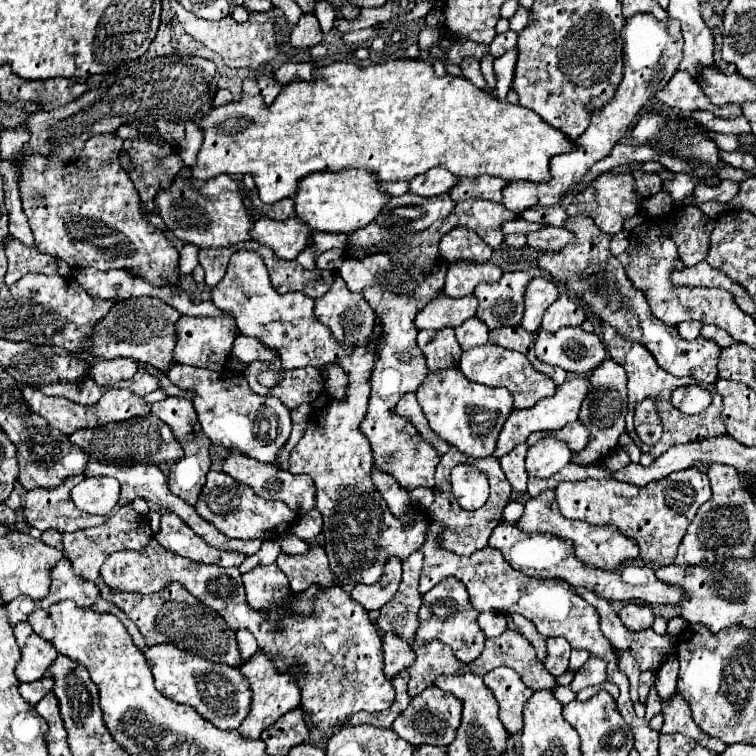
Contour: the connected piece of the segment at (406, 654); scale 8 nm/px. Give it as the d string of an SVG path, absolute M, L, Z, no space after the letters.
M386 633L382 637L384 645L384 675L388 679L396 677L400 671L408 669L416 661L416 653L408 641L398 637L396 633Z

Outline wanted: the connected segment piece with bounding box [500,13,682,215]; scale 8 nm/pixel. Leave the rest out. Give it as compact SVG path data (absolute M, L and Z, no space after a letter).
M644 13L632 15L630 19L626 19L622 27L622 39L624 39L624 79L618 85L612 103L608 103L608 107L604 107L600 113L592 115L588 131L584 131L584 135L576 139L578 147L576 151L552 157L550 161L552 179L548 183L510 181L506 187L502 187L500 203L508 211L520 215L522 211L534 205L544 205L544 207L556 205L560 201L560 195L564 195L564 191L568 191L568 187L572 187L576 179L582 179L588 167L610 155L618 139L626 135L638 111L656 95L656 91L660 91L668 83L670 75L678 69L678 63L682 61L682 33L680 33L680 23L676 23L674 19L658 21L654 15L644 15Z

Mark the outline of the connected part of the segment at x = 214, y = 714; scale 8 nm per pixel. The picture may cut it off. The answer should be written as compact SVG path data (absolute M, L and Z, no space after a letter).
M154 645L146 651L148 667L154 675L156 689L166 695L168 699L184 705L192 705L202 717L214 723L220 729L236 729L244 715L248 715L250 707L250 693L248 681L236 667L224 663L212 663L208 659L200 659L184 649L170 647L170 645Z

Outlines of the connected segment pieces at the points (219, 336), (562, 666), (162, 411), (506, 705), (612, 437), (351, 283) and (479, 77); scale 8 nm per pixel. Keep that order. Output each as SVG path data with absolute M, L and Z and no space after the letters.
M224 315L220 319L200 319L200 317L180 317L176 323L176 347L174 347L174 361L186 363L194 367L208 367L208 369L222 369L232 353L232 343L236 339L236 321L232 315Z
M552 637L548 639L548 657L544 661L544 667L552 675L562 675L568 669L568 657L570 657L570 643L564 641L562 637Z
M168 397L164 401L158 401L152 405L152 415L160 417L166 425L170 425L170 429L174 431L174 435L180 439L180 445L184 447L184 457L178 459L168 475L168 489L178 495L180 499L184 499L188 505L196 503L196 495L200 493L200 487L204 485L206 473L210 471L210 463L212 459L208 457L208 447L212 445L210 439L200 431L200 423L196 419L192 401L188 399L180 399L180 397Z
M496 667L484 675L484 683L494 693L500 707L500 721L508 733L522 731L522 707L534 693L528 689L514 669Z
M608 359L608 361L600 363L600 367L596 367L588 379L590 379L590 391L588 391L588 399L584 399L584 403L582 403L578 421L582 425L586 425L586 429L590 431L590 441L582 451L572 453L572 459L570 459L572 463L584 463L584 465L604 461L608 457L608 453L612 455L618 449L618 439L626 431L624 417L628 413L626 371L624 371L624 367L620 367L620 363Z
M372 253L372 255L366 255L364 259L344 259L342 267L338 269L342 279L346 281L348 289L358 289L364 295L364 299L370 303L370 307L378 315L380 329L382 329L382 335L378 341L380 343L378 359L374 361L374 369L368 379L368 383L370 383L368 411L366 411L364 421L360 423L360 431L368 437L368 441L372 445L372 453L374 453L374 465L380 467L380 471L392 473L396 477L396 481L400 481L400 475L402 475L400 485L404 489L414 489L420 485L434 487L434 469L436 469L436 463L440 461L440 457L420 437L416 427L406 417L400 417L394 413L394 407L396 407L400 395L404 395L408 391L416 391L428 373L428 371L424 371L424 355L420 355L420 349L416 347L418 331L414 327L414 317L416 317L416 311L420 311L420 307L424 307L424 303L428 299L432 299L432 295L436 295L438 289L444 287L446 263L444 261L436 263L432 273L426 275L424 283L418 285L412 299L398 297L392 289L384 287L384 283L376 277L378 271L388 271L388 269L390 269L390 259L384 253Z
M468 57L468 59L462 61L460 67L462 67L462 75L464 75L466 79L470 79L478 89L484 89L484 91L486 91L486 81L484 81L484 75L482 75L482 71L480 71L480 61L478 61L478 59Z

